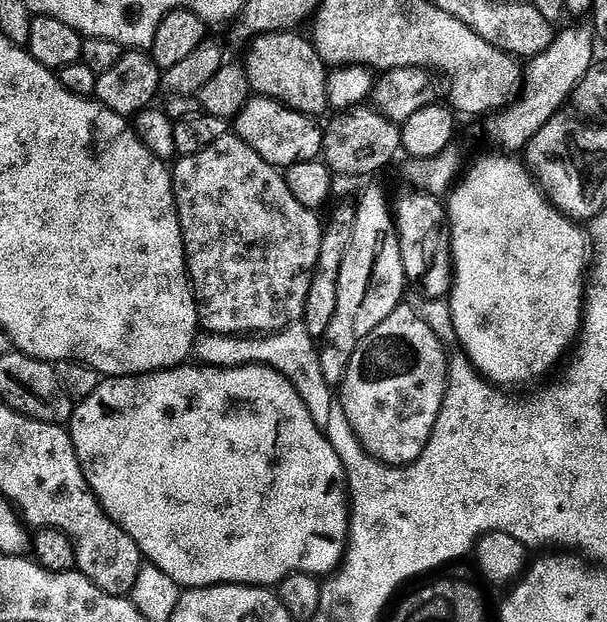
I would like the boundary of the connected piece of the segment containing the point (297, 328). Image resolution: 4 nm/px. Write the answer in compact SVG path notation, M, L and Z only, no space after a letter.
M301 322L285 327L277 333L266 333L261 337L239 337L236 335L211 335L202 333L195 338L193 354L198 355L197 362L208 367L249 367L261 365L271 367L280 372L288 382L300 393L300 397L308 405L312 413L312 421L325 429L328 416L336 405L335 388L324 377L324 369L320 369L319 344L308 333Z

